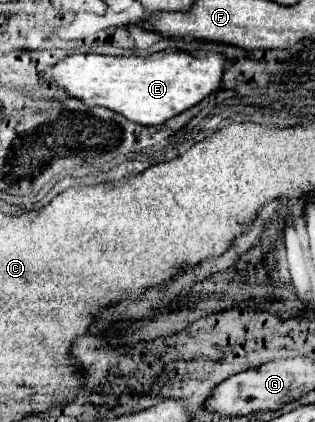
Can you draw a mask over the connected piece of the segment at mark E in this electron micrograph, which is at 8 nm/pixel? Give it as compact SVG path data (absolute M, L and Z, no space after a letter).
M174 51L174 53L152 53L152 55L130 55L130 57L112 57L112 55L70 55L48 69L46 79L56 83L58 87L66 89L68 95L82 99L86 105L100 105L108 107L116 113L122 113L126 119L140 123L140 125L162 125L168 119L180 115L182 111L194 107L204 97L220 89L222 75L224 75L226 55L222 53L206 53L204 57L196 57L192 53Z

